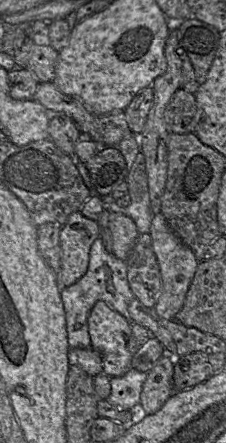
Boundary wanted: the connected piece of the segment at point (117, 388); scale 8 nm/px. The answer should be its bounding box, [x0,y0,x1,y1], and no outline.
[108,368,147,410]

